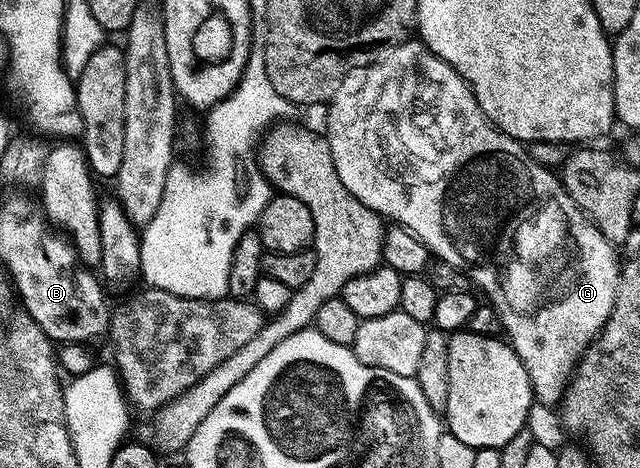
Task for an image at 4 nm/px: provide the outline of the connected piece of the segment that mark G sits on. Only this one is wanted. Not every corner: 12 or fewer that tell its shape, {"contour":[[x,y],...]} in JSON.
{"contour":[[399,41],[341,89],[341,185],[487,294],[536,404],[616,248],[471,84]]}

